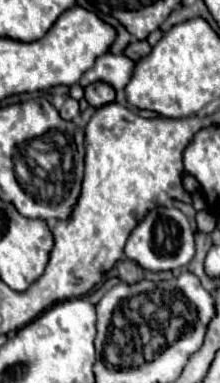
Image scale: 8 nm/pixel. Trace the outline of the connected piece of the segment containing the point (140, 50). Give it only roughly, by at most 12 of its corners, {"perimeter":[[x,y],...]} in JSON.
{"perimeter":[[134,41],[126,49],[126,57],[140,61],[152,47],[148,41]]}

